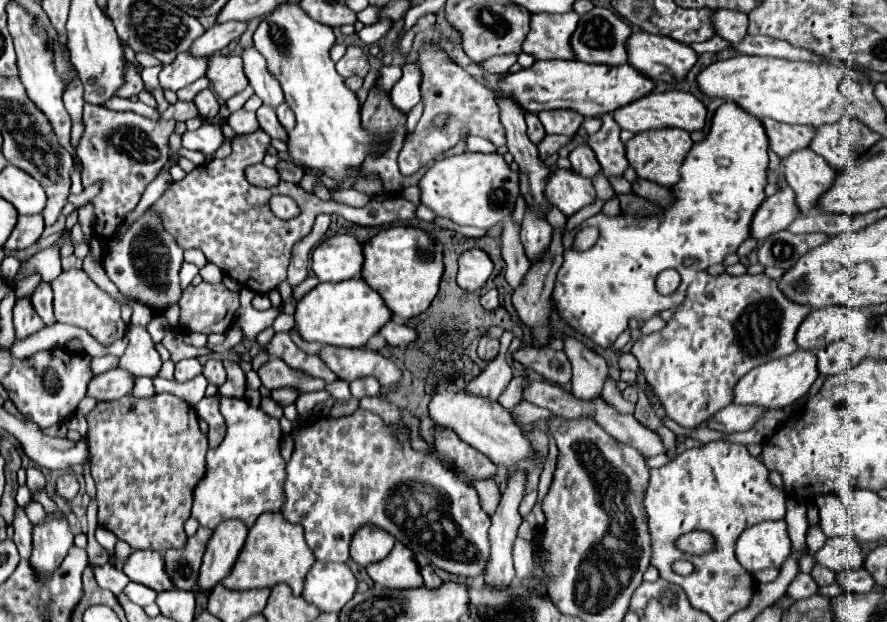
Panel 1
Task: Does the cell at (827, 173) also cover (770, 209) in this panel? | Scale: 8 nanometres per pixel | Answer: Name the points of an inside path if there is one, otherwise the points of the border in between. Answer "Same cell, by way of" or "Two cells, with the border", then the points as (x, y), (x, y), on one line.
Two cells, with the border (782, 173), (784, 176), (784, 181), (787, 181), (787, 184), (793, 189), (793, 192), (795, 193), (795, 202), (798, 206), (800, 215)

